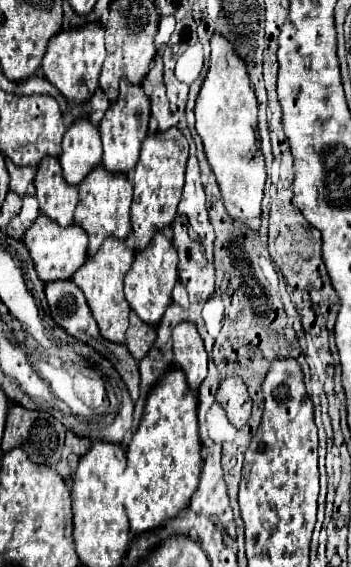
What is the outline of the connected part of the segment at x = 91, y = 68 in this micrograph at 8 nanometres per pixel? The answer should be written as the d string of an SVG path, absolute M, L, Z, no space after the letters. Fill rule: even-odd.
M81 25L71 29L61 29L47 45L43 57L43 75L63 93L65 99L83 103L91 99L97 89L101 65L105 59L105 29L103 25Z

